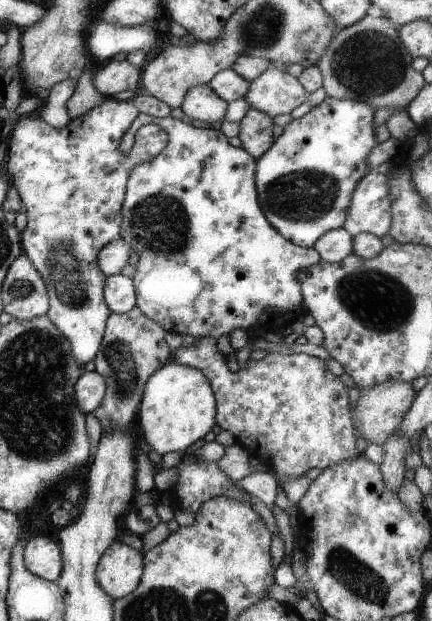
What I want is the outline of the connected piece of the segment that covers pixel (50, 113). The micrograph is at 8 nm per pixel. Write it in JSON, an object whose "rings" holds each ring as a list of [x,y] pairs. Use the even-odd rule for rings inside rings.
{"rings":[[[67,78],[53,84],[45,102],[32,115],[36,115],[51,127],[63,127],[71,118],[66,112],[66,101],[74,92],[77,78]]]}

